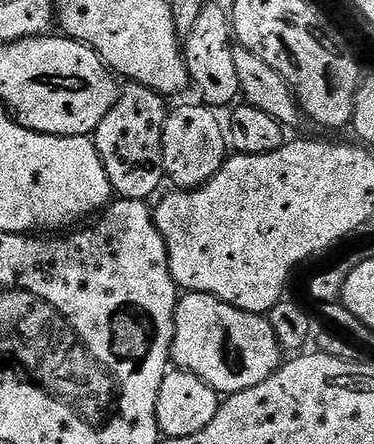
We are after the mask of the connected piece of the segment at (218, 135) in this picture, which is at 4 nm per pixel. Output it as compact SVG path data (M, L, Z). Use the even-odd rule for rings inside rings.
M197 102L187 107L178 107L169 112L162 134L162 165L167 180L174 182L175 188L193 191L195 187L203 187L226 163L228 158L228 135L224 130L224 123L218 120L219 112Z

